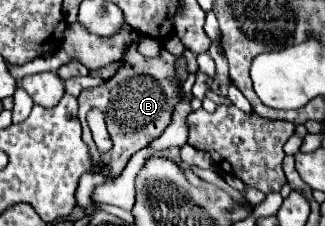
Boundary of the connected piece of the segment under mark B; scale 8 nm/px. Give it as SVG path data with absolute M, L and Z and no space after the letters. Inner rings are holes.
M138 36L126 48L124 62L120 62L118 72L112 78L108 78L104 82L104 86L96 86L92 90L84 90L78 96L78 102L80 102L80 114L78 114L78 118L80 118L82 128L84 128L84 142L88 146L90 158L96 164L96 170L86 172L80 178L80 184L78 184L78 190L76 190L76 200L78 200L78 206L82 210L96 208L96 202L92 200L92 192L98 186L102 186L106 182L112 182L116 176L120 176L120 172L126 168L130 156L134 152L142 150L144 146L148 146L152 140L156 140L168 128L168 124L172 122L174 108L184 100L182 84L180 84L178 74L176 74L176 62L178 62L178 58L174 54L170 54L166 48L162 48L160 56L146 58L146 56L142 56L138 52L140 40L142 40L142 36ZM92 108L102 110L104 116L106 116L108 134L110 134L110 138L114 142L114 146L112 146L112 150L108 154L100 154L96 150L94 140L92 140L92 132L88 128L88 122L86 122L86 114Z

